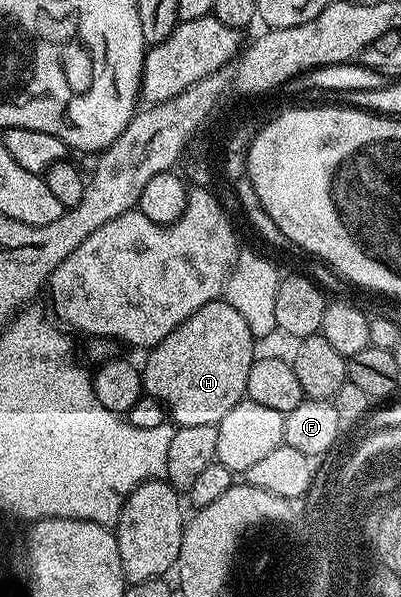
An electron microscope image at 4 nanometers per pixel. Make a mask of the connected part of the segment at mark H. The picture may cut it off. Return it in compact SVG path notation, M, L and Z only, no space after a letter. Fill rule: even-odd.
M216 300L197 308L189 320L181 323L176 330L169 332L161 344L150 347L147 363L142 363L144 391L150 397L163 403L170 421L176 427L209 424L218 426L221 416L233 408L233 404L247 398L247 381L249 368L255 363L257 339L251 333L249 324L237 308L233 308L226 300Z

